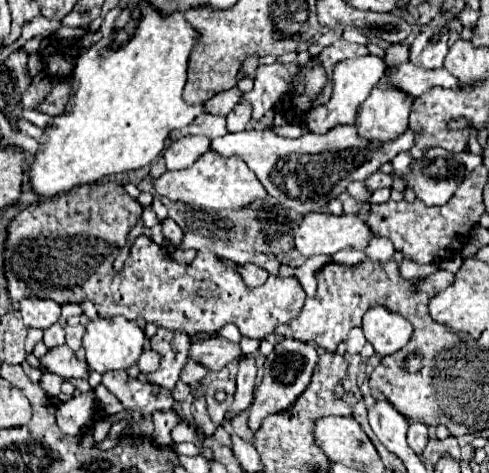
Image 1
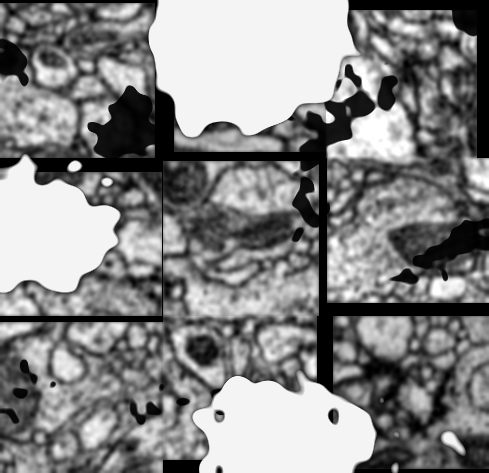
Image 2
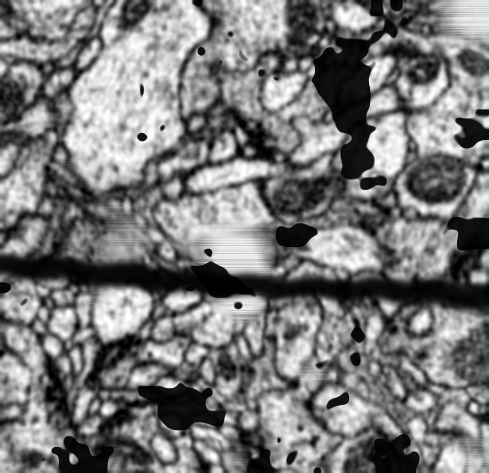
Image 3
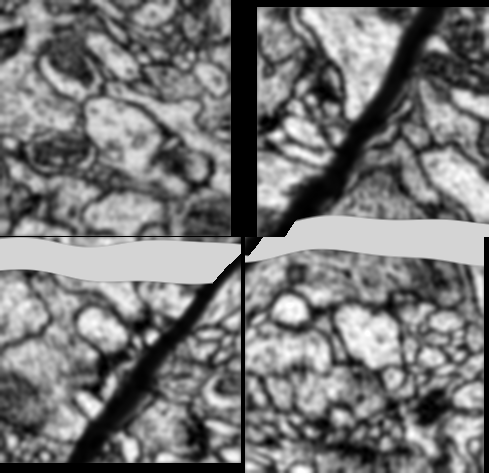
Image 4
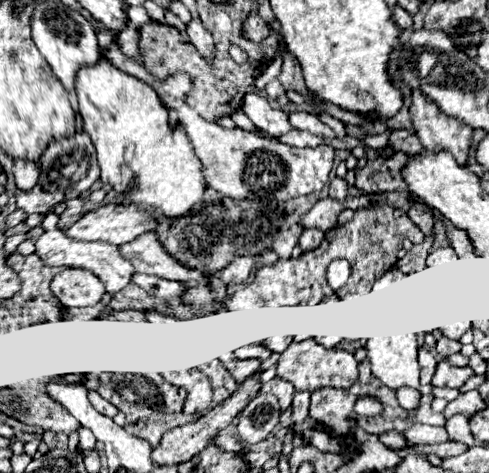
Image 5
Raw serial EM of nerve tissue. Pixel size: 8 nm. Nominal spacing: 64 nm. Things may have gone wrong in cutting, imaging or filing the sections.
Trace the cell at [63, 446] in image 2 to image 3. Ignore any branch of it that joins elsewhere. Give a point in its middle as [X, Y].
[419, 401]

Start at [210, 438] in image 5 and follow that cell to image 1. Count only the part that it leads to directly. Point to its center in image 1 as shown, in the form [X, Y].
[340, 438]

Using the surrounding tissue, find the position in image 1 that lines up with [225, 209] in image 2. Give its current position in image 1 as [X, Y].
[257, 204]

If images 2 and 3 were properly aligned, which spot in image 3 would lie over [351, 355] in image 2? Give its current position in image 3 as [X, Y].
[157, 332]

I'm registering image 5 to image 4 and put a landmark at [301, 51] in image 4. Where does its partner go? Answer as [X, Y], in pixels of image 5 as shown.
[271, 44]

